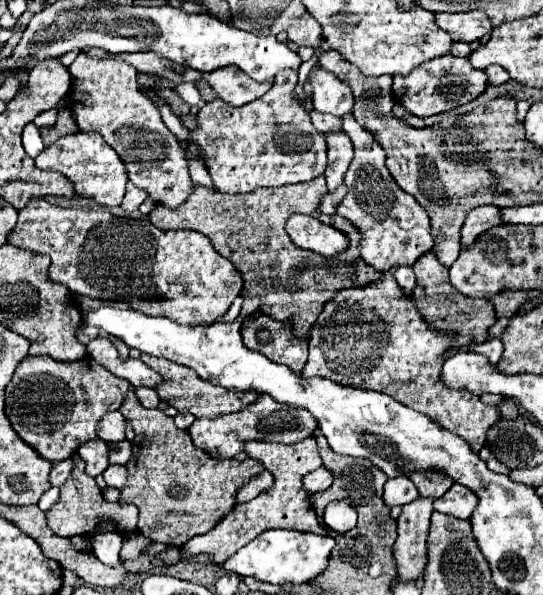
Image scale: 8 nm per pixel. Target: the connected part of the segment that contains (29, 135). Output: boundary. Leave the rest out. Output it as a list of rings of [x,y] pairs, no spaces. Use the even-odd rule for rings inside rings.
[[[32,122],[26,124],[26,128],[24,128],[24,132],[22,132],[22,146],[24,146],[24,150],[26,150],[26,154],[28,154],[30,158],[36,158],[36,156],[44,150],[40,132],[38,132],[38,128],[36,128]]]

